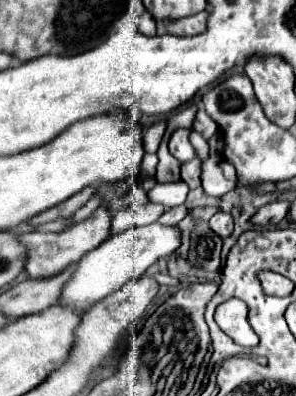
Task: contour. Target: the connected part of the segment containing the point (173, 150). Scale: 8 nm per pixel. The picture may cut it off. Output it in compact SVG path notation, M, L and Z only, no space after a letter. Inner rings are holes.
M181 127L181 129L173 131L171 141L169 141L169 153L171 153L173 157L177 157L181 163L197 157L193 145L189 143L189 133L191 133L191 129L183 129L183 127Z

